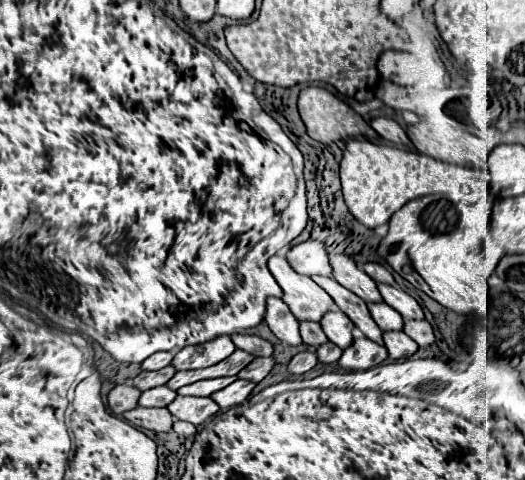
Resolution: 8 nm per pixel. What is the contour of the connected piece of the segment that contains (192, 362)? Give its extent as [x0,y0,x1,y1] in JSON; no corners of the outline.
[172,336,236,370]

